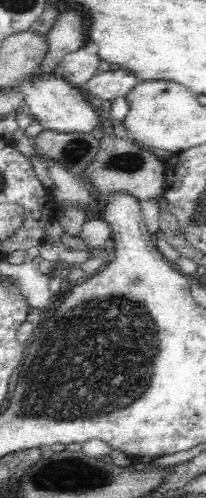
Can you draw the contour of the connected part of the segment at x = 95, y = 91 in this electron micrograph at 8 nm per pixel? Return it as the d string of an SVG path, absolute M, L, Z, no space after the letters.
M122 68L115 72L100 72L80 89L86 97L94 96L102 101L112 102L115 98L125 97L138 82L132 73Z

